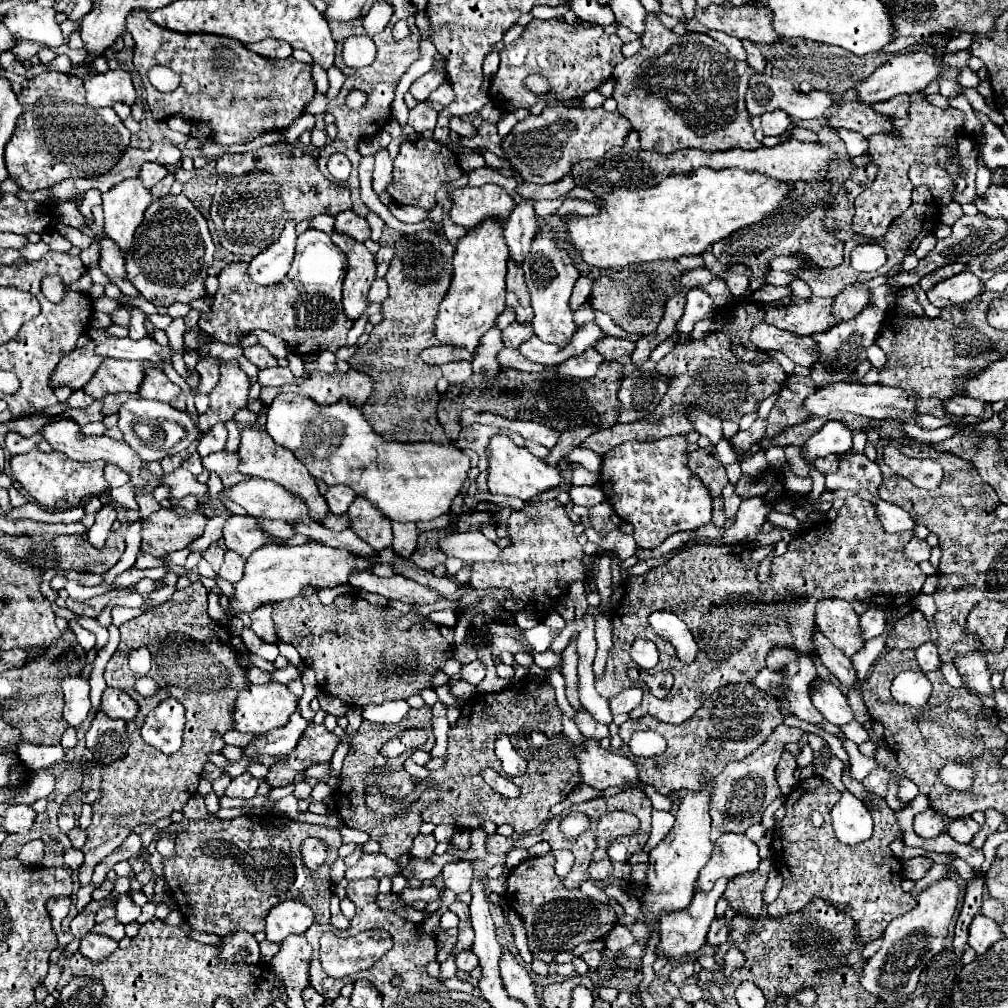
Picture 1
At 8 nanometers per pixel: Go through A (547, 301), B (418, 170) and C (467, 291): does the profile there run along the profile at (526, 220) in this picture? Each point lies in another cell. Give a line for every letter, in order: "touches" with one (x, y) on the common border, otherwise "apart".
A: touches (530, 248)
B: apart
C: touches (506, 241)

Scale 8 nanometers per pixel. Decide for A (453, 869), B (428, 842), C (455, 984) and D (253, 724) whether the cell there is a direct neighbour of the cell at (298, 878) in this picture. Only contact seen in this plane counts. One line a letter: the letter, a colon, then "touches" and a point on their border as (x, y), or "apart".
A: apart
B: apart
C: apart
D: apart

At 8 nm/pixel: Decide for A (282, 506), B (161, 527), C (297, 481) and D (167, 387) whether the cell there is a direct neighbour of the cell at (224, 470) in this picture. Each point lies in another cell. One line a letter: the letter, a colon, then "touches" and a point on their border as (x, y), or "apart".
A: touches (236, 484)
B: apart
C: touches (238, 467)
D: apart

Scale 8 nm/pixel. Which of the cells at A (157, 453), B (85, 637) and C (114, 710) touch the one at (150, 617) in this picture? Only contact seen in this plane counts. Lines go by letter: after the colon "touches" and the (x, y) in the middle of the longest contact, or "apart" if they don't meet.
A: apart
B: apart
C: touches (129, 696)

